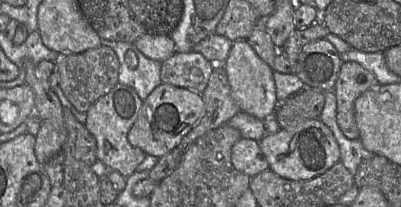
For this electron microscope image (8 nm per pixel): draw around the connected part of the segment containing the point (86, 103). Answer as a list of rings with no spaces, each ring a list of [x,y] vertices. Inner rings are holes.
[[[101,45],[77,54],[58,54],[54,63],[59,72],[58,86],[79,112],[87,113],[100,97],[119,83],[119,60],[114,50],[107,46]]]

